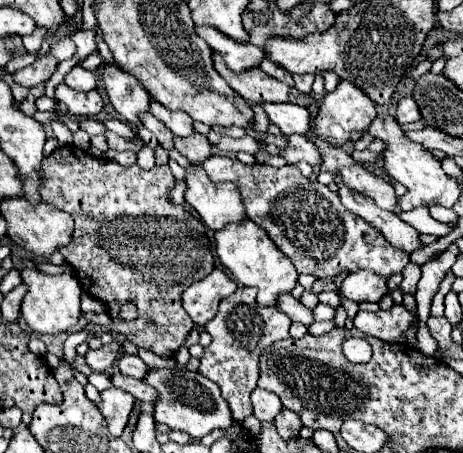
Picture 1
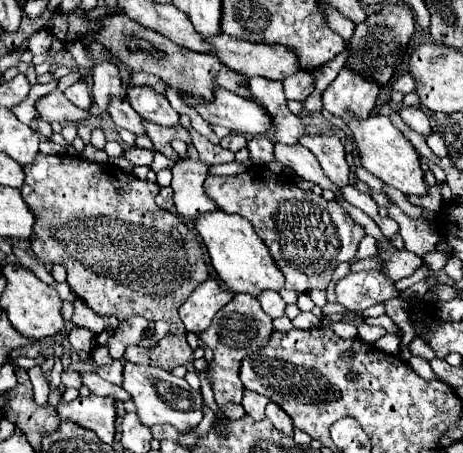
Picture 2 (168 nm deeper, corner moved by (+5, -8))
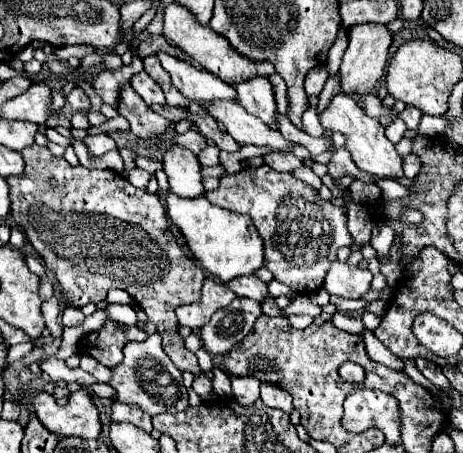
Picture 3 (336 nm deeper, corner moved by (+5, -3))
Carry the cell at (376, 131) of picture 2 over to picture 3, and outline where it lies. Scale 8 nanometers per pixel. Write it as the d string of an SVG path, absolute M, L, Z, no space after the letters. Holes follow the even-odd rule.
M347 93L335 95L331 99L329 107L319 115L319 121L321 121L323 131L345 135L345 139L347 139L345 149L351 153L353 163L361 171L367 171L367 173L379 175L379 177L403 177L401 157L395 151L395 145L385 137L385 129L375 119L367 117L351 95L347 95Z

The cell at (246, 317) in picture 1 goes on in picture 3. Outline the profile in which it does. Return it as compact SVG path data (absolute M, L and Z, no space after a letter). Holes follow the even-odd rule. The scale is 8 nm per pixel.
M237 297L227 307L215 311L211 321L201 327L203 347L213 355L225 355L235 343L251 333L255 319L261 315L261 305L253 299Z

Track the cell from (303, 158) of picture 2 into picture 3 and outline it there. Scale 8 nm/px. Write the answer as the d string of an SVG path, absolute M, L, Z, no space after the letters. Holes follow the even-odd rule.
M211 101L211 103L199 103L199 107L203 107L213 119L217 119L219 123L223 123L227 127L227 133L243 145L267 145L271 149L287 149L293 147L293 143L287 143L287 139L283 139L279 135L279 131L269 129L263 121L255 119L253 115L249 115L247 111L243 111L243 107L239 107L233 101Z

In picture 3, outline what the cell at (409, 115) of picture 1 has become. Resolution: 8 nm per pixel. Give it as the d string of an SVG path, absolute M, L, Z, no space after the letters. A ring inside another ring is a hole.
M405 107L405 111L399 115L403 121L405 121L405 125L407 125L407 129L417 129L419 127L419 121L421 121L421 111L419 109L415 109L415 107Z

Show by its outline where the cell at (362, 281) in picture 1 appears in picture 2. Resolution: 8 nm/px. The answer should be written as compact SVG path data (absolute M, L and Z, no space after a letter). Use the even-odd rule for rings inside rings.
M349 272L335 286L339 304L353 312L361 312L373 304L385 302L401 292L395 288L393 280L385 278L381 272Z

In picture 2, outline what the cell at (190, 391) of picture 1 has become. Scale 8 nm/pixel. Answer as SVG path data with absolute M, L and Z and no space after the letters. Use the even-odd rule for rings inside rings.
M125 362L125 372L123 372L123 388L133 396L133 402L137 406L139 420L145 426L155 426L155 424L171 424L179 432L193 430L199 426L203 420L203 396L199 390L193 390L185 378L177 378L167 370L159 370L153 366L141 366L141 364L131 364Z

